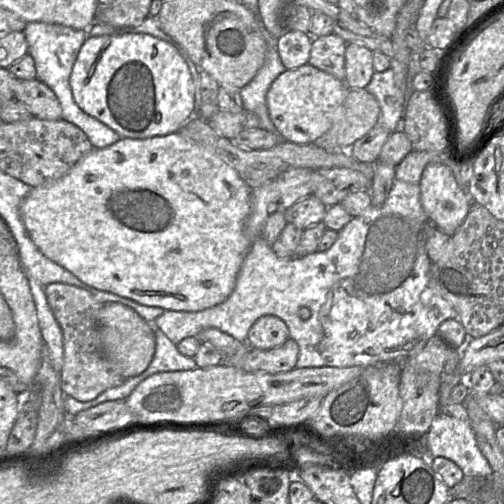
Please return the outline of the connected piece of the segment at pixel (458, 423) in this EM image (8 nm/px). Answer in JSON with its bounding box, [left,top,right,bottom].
[420,413,493,477]

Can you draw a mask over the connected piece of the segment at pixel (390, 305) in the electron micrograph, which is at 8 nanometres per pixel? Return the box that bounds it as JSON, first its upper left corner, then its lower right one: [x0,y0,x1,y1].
[78,179,458,404]

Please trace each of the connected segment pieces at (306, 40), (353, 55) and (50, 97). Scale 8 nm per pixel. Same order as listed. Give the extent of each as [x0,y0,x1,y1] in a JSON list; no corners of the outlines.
[[276,30,312,70],[345,43,375,89],[13,80,62,120]]

